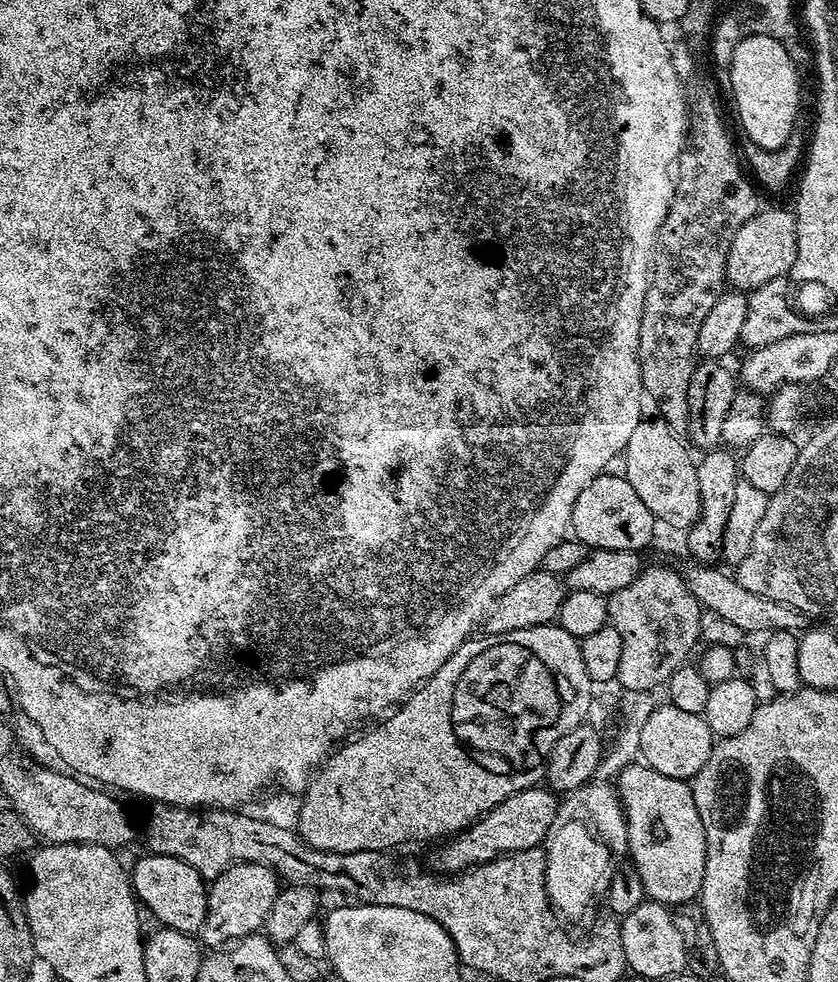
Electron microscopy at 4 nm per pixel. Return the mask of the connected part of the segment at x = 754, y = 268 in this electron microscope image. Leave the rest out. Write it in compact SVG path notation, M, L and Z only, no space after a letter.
M784 208L757 211L750 222L734 234L734 242L730 242L730 254L724 263L727 283L735 291L749 294L771 280L787 277L794 266L797 250L796 217L789 209L788 212Z

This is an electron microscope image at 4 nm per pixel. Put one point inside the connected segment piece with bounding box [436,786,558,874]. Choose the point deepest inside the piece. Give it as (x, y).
(522, 822)

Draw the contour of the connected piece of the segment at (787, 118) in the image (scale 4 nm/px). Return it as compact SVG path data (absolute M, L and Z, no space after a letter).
M745 35L732 55L732 83L730 94L736 99L736 116L744 127L746 140L766 151L776 151L796 129L796 116L802 107L800 76L796 73L797 61L774 38Z

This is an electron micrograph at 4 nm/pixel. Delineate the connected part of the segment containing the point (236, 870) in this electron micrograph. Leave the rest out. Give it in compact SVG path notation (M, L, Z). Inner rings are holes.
M235 864L217 879L208 890L208 913L198 936L209 949L227 946L252 933L259 933L268 923L270 906L278 891L278 877L265 864Z

